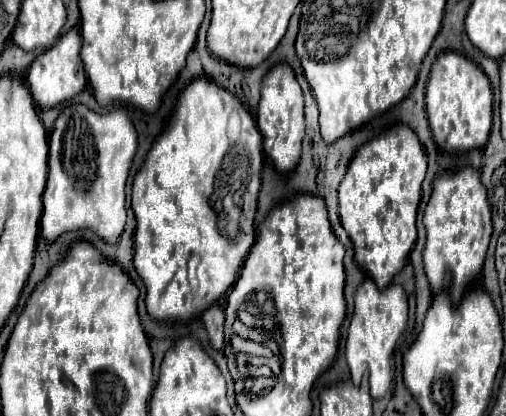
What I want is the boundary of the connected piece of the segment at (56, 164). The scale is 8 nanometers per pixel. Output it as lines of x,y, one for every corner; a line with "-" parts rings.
85,105
65,107
49,135
49,179
43,193
41,235
53,243
73,229
91,229
105,243
119,243
127,223
125,185
137,153
137,131
127,111
95,113

